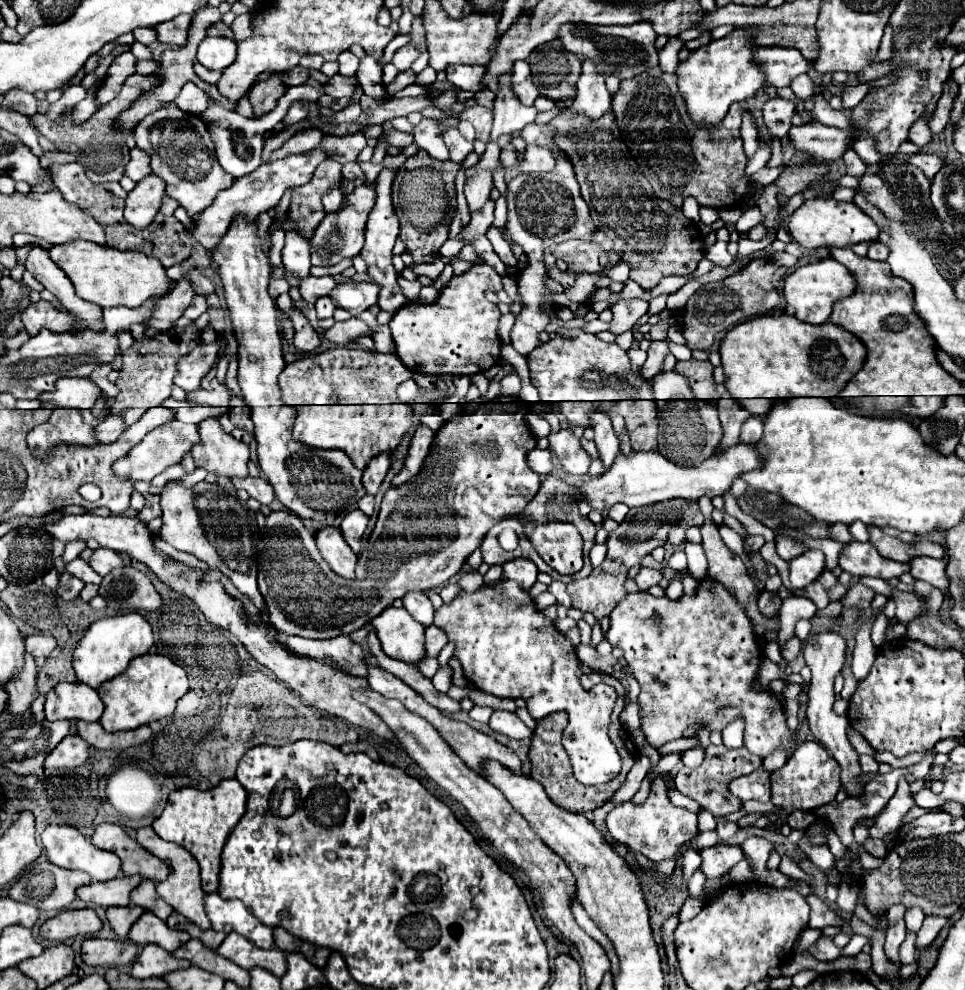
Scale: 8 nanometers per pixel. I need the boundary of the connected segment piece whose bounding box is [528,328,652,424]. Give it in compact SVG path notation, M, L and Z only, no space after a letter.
M560 328L560 334L552 332L550 340L546 344L540 344L538 348L534 348L534 352L528 354L528 368L530 368L532 384L540 392L540 400L556 406L554 408L564 414L569 424L570 420L568 420L566 412L574 414L574 406L600 406L600 410L594 410L594 412L606 412L610 417L611 412L620 415L622 412L614 410L614 402L598 400L621 400L618 402L624 402L624 400L638 400L638 398L650 400L652 398L652 384L646 382L638 372L632 372L628 354L622 348L618 348L616 344L602 342L596 334L586 334L582 330Z

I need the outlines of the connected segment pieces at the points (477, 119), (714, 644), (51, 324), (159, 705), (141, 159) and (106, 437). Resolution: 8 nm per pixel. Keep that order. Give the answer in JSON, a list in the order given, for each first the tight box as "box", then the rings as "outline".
[{"box":[459,105,493,142],"outline":[[[474,105],[466,108],[459,117],[460,120],[468,120],[472,123],[476,138],[482,142],[488,142],[490,138],[490,130],[493,125],[493,111],[480,105]]]},{"box":[606,580,796,758],"outline":[[[708,580],[702,586],[710,586],[710,590],[698,588],[696,596],[682,596],[676,602],[668,598],[654,598],[646,592],[628,594],[610,614],[610,628],[606,632],[606,640],[612,646],[624,650],[624,658],[632,668],[632,676],[638,680],[642,688],[638,704],[646,740],[654,748],[660,748],[670,740],[682,738],[682,732],[688,726],[704,724],[712,730],[722,730],[732,720],[744,718],[744,746],[752,754],[764,758],[778,748],[792,752],[796,748],[796,732],[788,730],[780,700],[768,690],[752,690],[752,680],[758,676],[762,652],[756,644],[758,638],[754,634],[750,618],[744,614],[744,608],[720,582]]]},{"box":[22,300,74,336],"outline":[[[40,300],[36,304],[30,304],[22,312],[22,322],[26,326],[26,332],[30,336],[36,336],[42,328],[52,330],[52,332],[66,332],[70,330],[74,316],[66,310],[56,310],[50,302]]]},{"box":[98,654,188,732],"outline":[[[142,654],[130,660],[126,672],[106,680],[98,694],[104,702],[104,714],[100,724],[106,732],[120,732],[120,730],[134,730],[138,726],[150,724],[154,720],[166,718],[174,712],[176,702],[188,692],[188,678],[184,668],[174,664],[168,656],[162,654]]]},{"box":[126,148,152,182],"outline":[[[134,148],[130,152],[130,162],[126,166],[126,176],[130,176],[134,182],[140,182],[148,174],[152,174],[150,156],[146,156],[146,152],[142,152],[140,148]]]},{"box":[94,414,124,444],"outline":[[[108,414],[108,416],[94,428],[94,432],[98,432],[98,442],[102,442],[102,444],[110,444],[110,442],[118,440],[118,436],[124,432],[122,416]]]}]

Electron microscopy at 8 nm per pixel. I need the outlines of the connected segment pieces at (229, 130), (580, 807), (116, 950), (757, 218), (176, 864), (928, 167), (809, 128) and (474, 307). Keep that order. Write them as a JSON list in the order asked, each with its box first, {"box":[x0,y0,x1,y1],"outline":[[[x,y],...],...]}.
[{"box":[200,78,325,178],"outline":[[[309,78],[304,84],[299,86],[288,87],[285,94],[278,100],[274,110],[270,114],[266,114],[264,118],[260,120],[250,120],[250,118],[244,118],[240,116],[238,112],[234,110],[226,110],[218,100],[210,100],[210,106],[206,112],[200,114],[200,118],[208,118],[212,120],[208,132],[216,144],[216,158],[220,162],[220,166],[232,174],[234,178],[240,178],[240,176],[246,176],[250,172],[254,172],[260,164],[262,164],[262,134],[268,132],[270,128],[274,128],[274,124],[280,123],[287,114],[291,103],[294,101],[308,101],[317,102],[319,98],[325,94],[324,86],[319,84],[313,78]]]},{"box":[528,712,636,814],"outline":[[[554,712],[554,714],[538,720],[538,726],[534,730],[532,744],[530,744],[530,754],[528,754],[530,756],[530,776],[544,786],[548,798],[556,806],[560,806],[560,808],[564,808],[564,810],[568,810],[572,814],[592,812],[592,810],[600,808],[604,802],[608,802],[616,794],[616,790],[622,786],[624,778],[626,778],[634,764],[636,748],[634,748],[630,736],[626,736],[624,728],[612,724],[610,726],[610,738],[612,740],[618,740],[618,754],[623,758],[622,768],[620,774],[618,774],[618,778],[612,780],[612,782],[606,782],[602,786],[584,786],[584,784],[578,784],[578,780],[574,780],[574,774],[572,774],[570,758],[568,758],[568,754],[566,754],[566,750],[562,746],[562,732],[564,732],[566,724],[568,724],[568,714],[566,712]]]},{"box":[82,938,138,966],"outline":[[[88,938],[82,944],[82,962],[88,966],[122,966],[130,964],[138,954],[138,946],[130,940],[100,940]]]},{"box":[736,206,762,233],"outline":[[[750,206],[750,208],[746,208],[746,210],[742,212],[740,220],[736,222],[736,231],[739,233],[747,233],[754,228],[754,226],[760,224],[760,222],[762,222],[762,214],[759,208]]]},{"box":[136,826,210,930],"outline":[[[144,826],[144,828],[138,828],[138,836],[136,836],[138,844],[142,844],[142,848],[146,848],[148,852],[154,852],[154,856],[162,858],[168,868],[170,868],[170,874],[164,882],[158,882],[156,884],[156,892],[162,900],[166,900],[166,904],[170,904],[174,908],[174,912],[186,916],[190,922],[198,924],[198,928],[202,930],[208,930],[210,928],[210,920],[206,916],[206,910],[204,910],[204,890],[200,888],[200,868],[198,868],[198,862],[194,860],[194,856],[184,850],[182,846],[174,844],[174,842],[166,842],[162,840],[154,830],[152,826]]]},{"box":[910,154,944,178],"outline":[[[914,154],[910,158],[910,164],[918,166],[928,178],[932,178],[942,166],[944,166],[944,160],[940,156],[928,156],[928,154]]]},{"box":[790,122,850,160],"outline":[[[820,122],[792,126],[790,130],[790,142],[810,154],[814,160],[838,160],[844,156],[846,150],[850,150],[850,136],[838,128],[830,128]]]},{"box":[390,264,502,376],"outline":[[[474,264],[462,276],[454,276],[440,292],[436,304],[406,304],[392,320],[390,330],[398,358],[420,374],[472,376],[498,364],[502,342],[496,334],[500,310],[486,300],[486,292],[498,292],[502,280],[488,264]]]}]

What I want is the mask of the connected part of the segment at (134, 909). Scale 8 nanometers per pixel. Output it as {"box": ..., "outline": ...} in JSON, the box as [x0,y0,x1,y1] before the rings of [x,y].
{"box":[106,906,144,938],"outline":[[[116,906],[116,908],[108,908],[108,910],[106,910],[108,922],[110,922],[112,930],[118,934],[118,938],[126,938],[128,932],[130,932],[130,928],[132,928],[132,924],[134,924],[142,914],[144,914],[144,910],[138,908],[138,906],[126,906],[126,908]]]}

